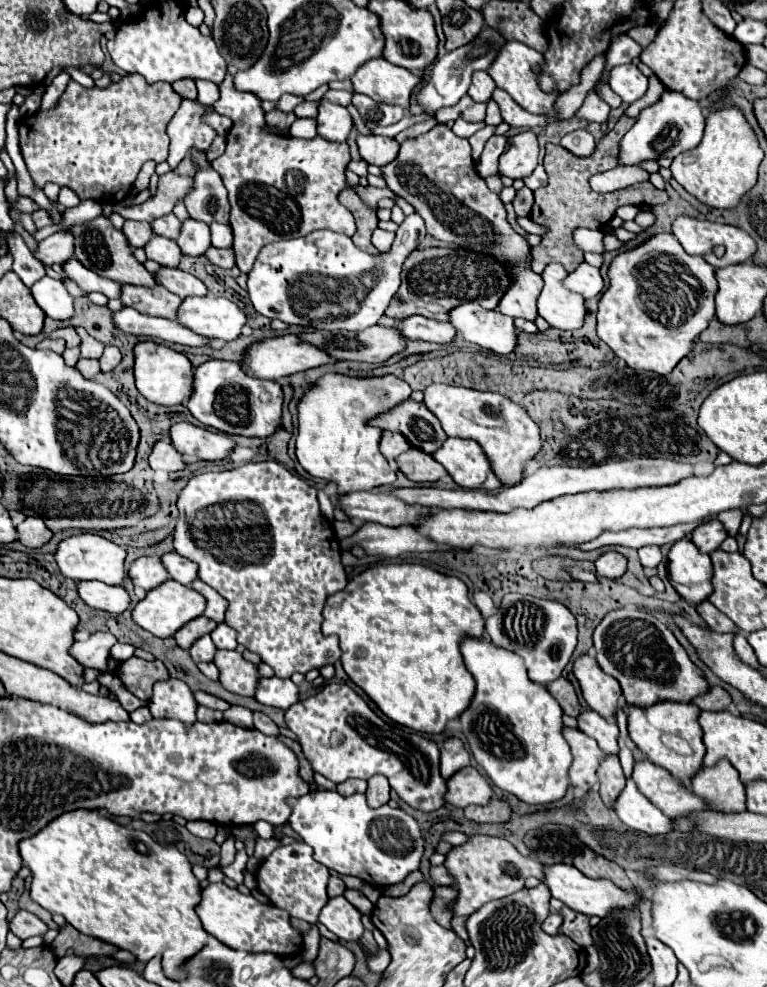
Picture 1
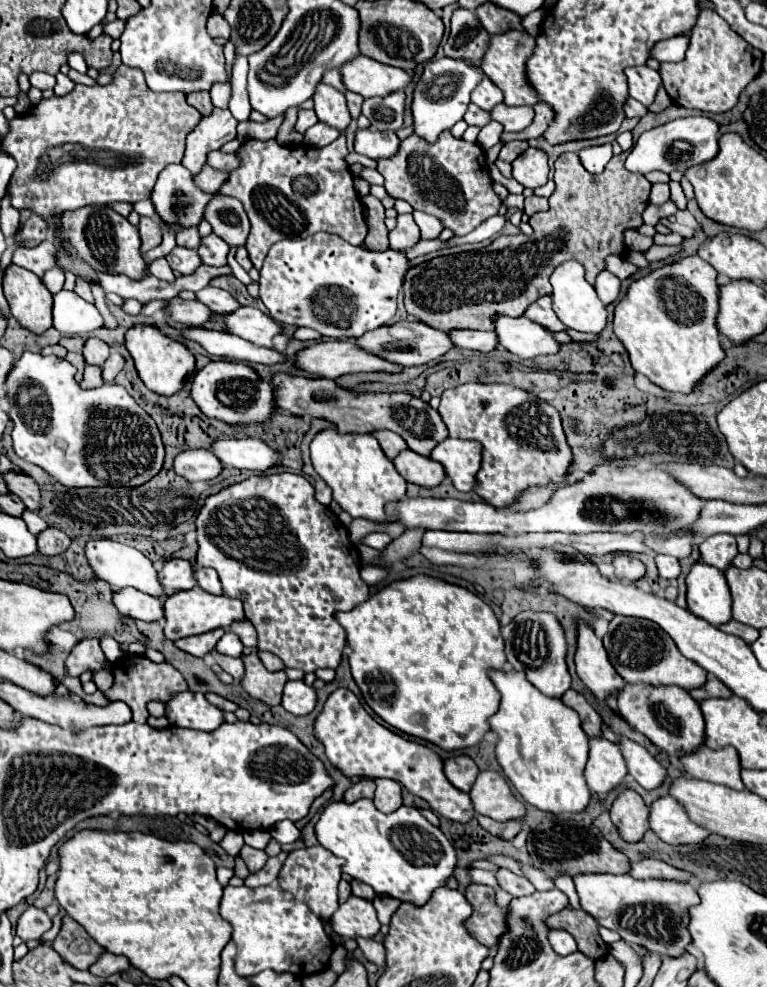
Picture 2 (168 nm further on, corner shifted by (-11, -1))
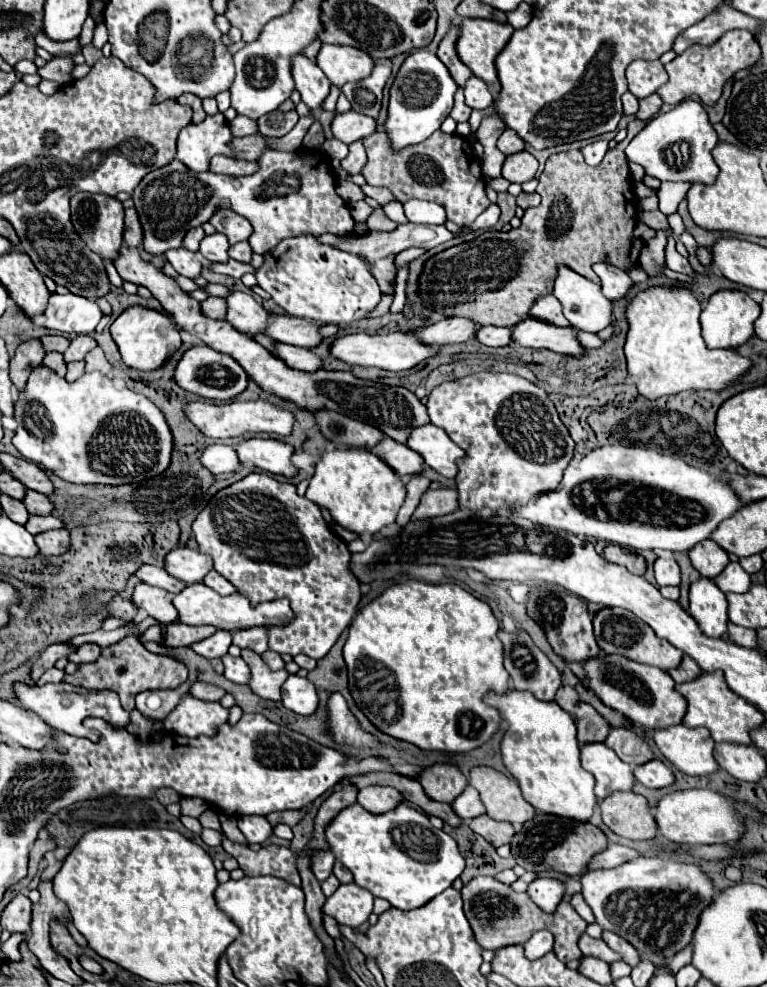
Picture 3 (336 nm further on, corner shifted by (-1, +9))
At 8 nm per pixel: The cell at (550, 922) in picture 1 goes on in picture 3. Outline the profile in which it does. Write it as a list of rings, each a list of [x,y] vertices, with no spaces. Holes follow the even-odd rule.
[[[537,931],[525,945],[525,957],[529,959],[539,959],[543,957],[545,953],[553,951],[553,935],[547,933],[547,931]]]

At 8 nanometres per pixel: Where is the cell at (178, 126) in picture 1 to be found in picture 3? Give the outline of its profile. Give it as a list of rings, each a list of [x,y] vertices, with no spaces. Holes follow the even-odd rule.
[[[221,113],[205,117],[199,125],[187,125],[177,139],[177,159],[191,171],[209,171],[213,155],[235,157],[231,151],[231,131]]]

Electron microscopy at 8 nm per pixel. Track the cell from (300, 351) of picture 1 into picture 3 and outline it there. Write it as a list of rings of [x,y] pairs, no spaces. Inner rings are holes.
[[[389,331],[389,333],[377,333],[377,335],[367,335],[367,333],[357,333],[357,335],[345,335],[339,337],[333,347],[331,347],[333,357],[349,363],[349,365],[367,365],[367,367],[379,367],[387,371],[405,371],[413,369],[421,361],[435,357],[439,353],[439,347],[429,347],[423,345],[423,341],[411,333],[401,333],[401,331]]]

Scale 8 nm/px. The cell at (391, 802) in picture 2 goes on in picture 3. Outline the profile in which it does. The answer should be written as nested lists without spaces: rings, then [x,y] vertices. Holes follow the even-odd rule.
[[[373,785],[373,787],[365,787],[359,791],[357,795],[357,803],[369,811],[369,813],[375,813],[375,815],[381,815],[397,805],[401,805],[405,799],[401,797],[401,793],[393,787],[379,787],[379,785]]]

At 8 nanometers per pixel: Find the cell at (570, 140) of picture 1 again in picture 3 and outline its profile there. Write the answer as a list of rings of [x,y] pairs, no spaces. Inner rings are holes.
[[[593,141],[593,143],[589,143],[587,147],[583,147],[581,151],[583,151],[583,155],[585,155],[585,161],[595,167],[595,165],[599,165],[599,163],[603,161],[607,149],[609,149],[609,147],[607,147],[607,141]]]

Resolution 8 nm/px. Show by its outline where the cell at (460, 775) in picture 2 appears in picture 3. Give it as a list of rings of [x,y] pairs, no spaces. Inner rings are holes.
[[[433,765],[421,773],[419,783],[429,799],[451,803],[467,787],[467,777],[455,765]]]

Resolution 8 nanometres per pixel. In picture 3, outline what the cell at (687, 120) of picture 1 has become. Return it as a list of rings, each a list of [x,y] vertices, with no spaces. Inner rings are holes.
[[[683,101],[669,113],[653,117],[627,145],[625,155],[629,161],[641,165],[645,169],[645,175],[651,175],[659,181],[713,185],[713,181],[719,175],[719,167],[713,161],[711,151],[717,143],[719,143],[717,133],[709,123],[703,105],[697,101]]]

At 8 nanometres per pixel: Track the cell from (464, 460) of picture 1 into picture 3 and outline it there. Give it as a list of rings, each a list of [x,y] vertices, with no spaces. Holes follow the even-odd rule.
[[[431,423],[413,429],[407,447],[417,451],[431,469],[447,479],[457,475],[457,459],[465,457],[461,447],[457,447],[441,427],[433,427]]]

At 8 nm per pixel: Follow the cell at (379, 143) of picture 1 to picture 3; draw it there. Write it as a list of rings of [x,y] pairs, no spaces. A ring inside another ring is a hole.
[[[355,111],[337,113],[331,121],[331,131],[335,139],[343,143],[353,143],[375,133],[375,119],[367,115],[359,115]]]

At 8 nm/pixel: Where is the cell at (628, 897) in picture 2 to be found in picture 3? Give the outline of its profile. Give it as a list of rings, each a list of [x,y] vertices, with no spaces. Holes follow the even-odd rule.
[[[637,857],[637,861],[629,861],[615,869],[589,871],[581,877],[581,885],[583,897],[587,905],[593,909],[593,915],[603,929],[621,935],[635,949],[639,949],[639,953],[655,953],[667,959],[671,959],[675,953],[679,953],[683,947],[691,943],[697,927],[695,917],[699,917],[701,909],[707,909],[715,897],[713,881],[707,877],[707,873],[703,873],[699,865],[661,857]]]

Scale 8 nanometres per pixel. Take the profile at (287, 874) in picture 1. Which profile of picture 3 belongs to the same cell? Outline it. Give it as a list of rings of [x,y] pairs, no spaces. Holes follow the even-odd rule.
[[[317,851],[313,853],[313,873],[319,881],[325,881],[331,875],[335,857],[331,851]]]

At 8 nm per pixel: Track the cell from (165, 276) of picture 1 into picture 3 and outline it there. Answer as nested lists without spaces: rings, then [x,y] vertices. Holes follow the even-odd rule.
[[[233,291],[227,297],[227,321],[237,327],[237,331],[255,337],[263,335],[261,329],[265,329],[265,317],[269,317],[271,311],[267,311],[261,303],[257,303],[251,295]]]

